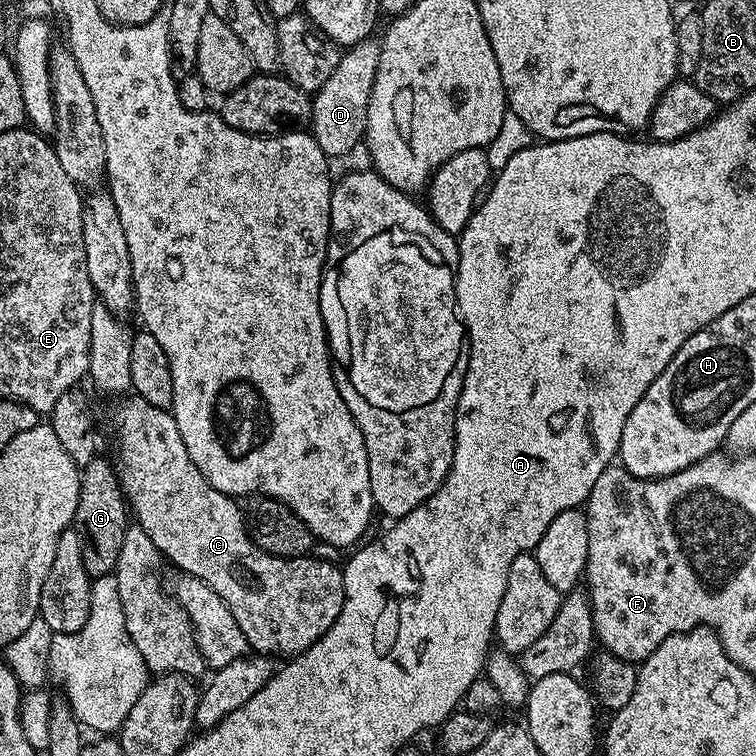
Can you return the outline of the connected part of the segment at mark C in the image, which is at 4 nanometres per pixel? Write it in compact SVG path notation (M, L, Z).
M135 394L129 395L128 398L129 400L116 412L116 456L114 455L114 463L116 475L120 477L120 489L124 492L124 499L131 515L134 520L136 518L135 523L142 530L146 530L150 542L154 542L154 546L160 551L161 557L167 563L169 560L176 567L176 570L206 582L206 586L210 586L210 590L214 590L214 594L218 594L218 598L222 598L226 602L226 606L230 606L230 614L234 614L234 622L238 622L238 630L242 630L242 634L246 634L246 642L253 653L273 658L279 658L279 656L291 658L299 656L301 652L305 652L310 646L314 646L314 642L318 642L318 638L322 638L322 634L326 634L326 630L330 630L330 626L334 626L334 622L342 610L342 602L344 601L343 571L339 567L335 568L328 560L315 560L315 555L312 554L282 558L269 552L263 552L252 539L249 529L247 527L244 529L244 516L240 513L239 506L236 505L239 503L233 497L214 490L214 486L210 486L210 482L206 482L206 478L198 470L198 466L194 466L194 462L190 462L190 454L186 454L186 442L182 442L182 434L178 434L178 426L174 422L171 411L158 406L150 406L150 402L146 402L141 396Z

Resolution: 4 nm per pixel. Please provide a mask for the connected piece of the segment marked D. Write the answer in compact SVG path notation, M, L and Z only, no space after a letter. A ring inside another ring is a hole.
M369 38L351 45L341 55L334 74L312 96L312 123L310 134L318 142L325 156L344 156L364 140L366 114L370 106L370 90L374 86L374 74L378 74L380 57L379 39Z

